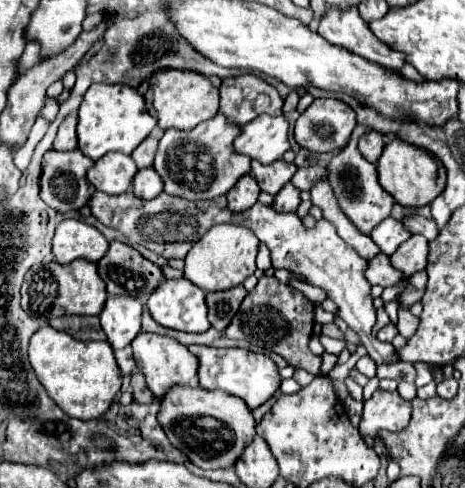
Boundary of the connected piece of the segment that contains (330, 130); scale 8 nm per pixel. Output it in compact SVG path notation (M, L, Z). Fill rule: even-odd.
M315 99L295 123L295 141L315 153L339 151L355 129L355 111L339 99Z

